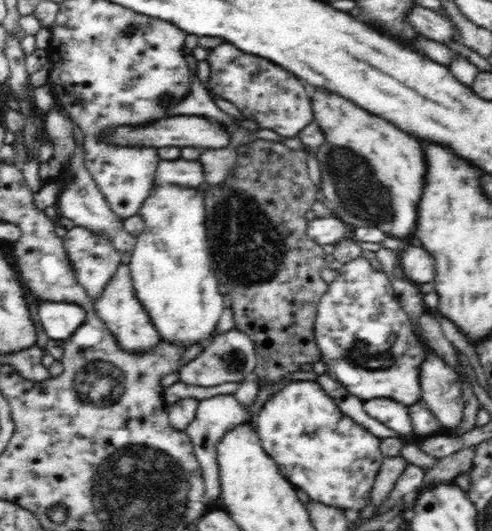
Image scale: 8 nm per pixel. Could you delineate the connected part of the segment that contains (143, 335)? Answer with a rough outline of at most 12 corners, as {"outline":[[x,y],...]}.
{"outline":[[129,265],[94,301],[121,350],[149,352],[159,333],[136,297]]}

